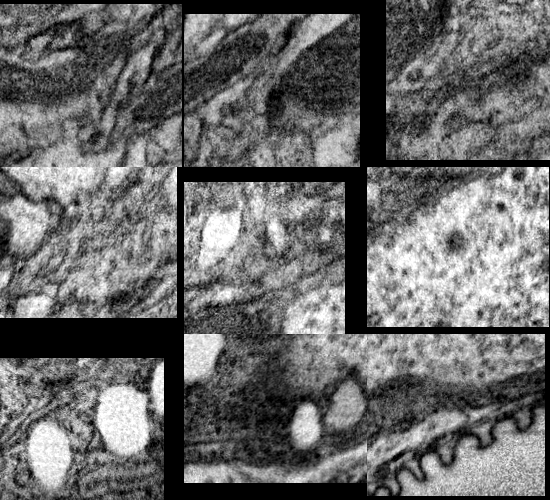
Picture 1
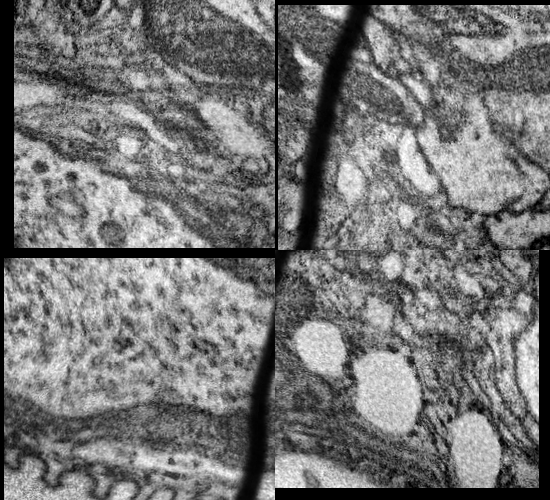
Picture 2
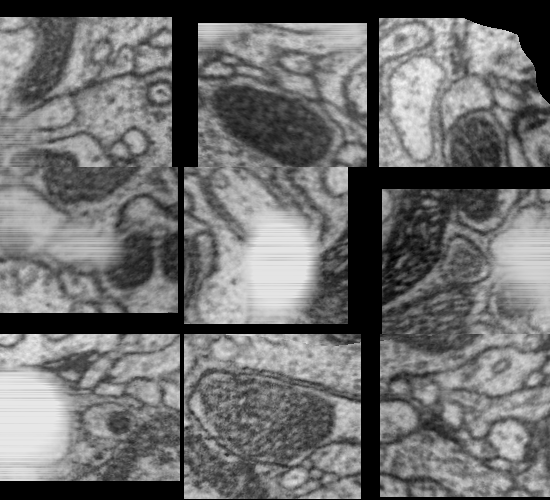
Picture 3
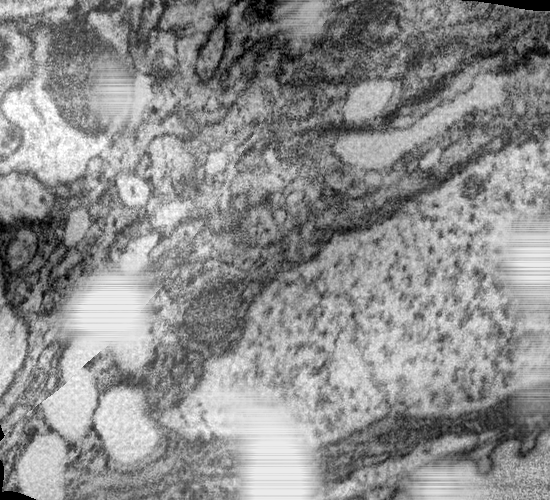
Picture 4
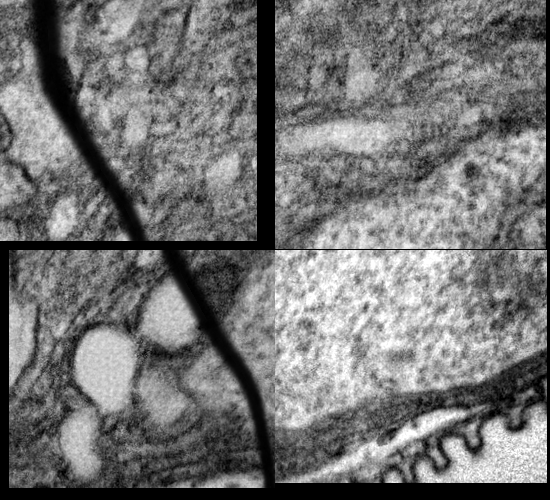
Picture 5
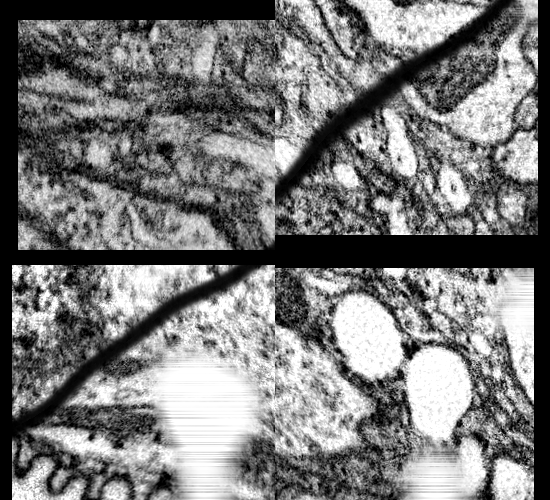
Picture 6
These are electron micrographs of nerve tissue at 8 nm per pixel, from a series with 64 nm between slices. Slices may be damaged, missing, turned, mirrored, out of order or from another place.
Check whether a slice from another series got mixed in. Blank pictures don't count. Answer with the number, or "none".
3

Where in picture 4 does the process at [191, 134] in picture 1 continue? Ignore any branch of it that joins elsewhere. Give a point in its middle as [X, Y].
[210, 54]

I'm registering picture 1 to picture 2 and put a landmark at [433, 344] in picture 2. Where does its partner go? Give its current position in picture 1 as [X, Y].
[72, 378]

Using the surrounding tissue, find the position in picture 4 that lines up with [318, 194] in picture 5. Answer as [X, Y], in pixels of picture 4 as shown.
[325, 204]

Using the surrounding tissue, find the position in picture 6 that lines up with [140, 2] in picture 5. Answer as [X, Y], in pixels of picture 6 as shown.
[362, 2]

